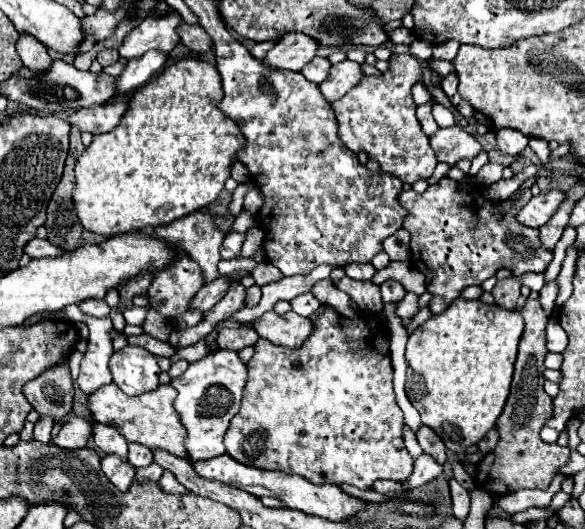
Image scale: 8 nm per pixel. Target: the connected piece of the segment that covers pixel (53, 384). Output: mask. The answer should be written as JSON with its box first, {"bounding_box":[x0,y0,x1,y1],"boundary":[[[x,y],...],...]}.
{"bounding_box":[23,359,73,421],"boundary":[[[67,359],[63,365],[55,365],[41,377],[29,381],[23,393],[41,419],[51,417],[55,421],[61,421],[71,411],[73,403],[73,381],[69,375]]]}

